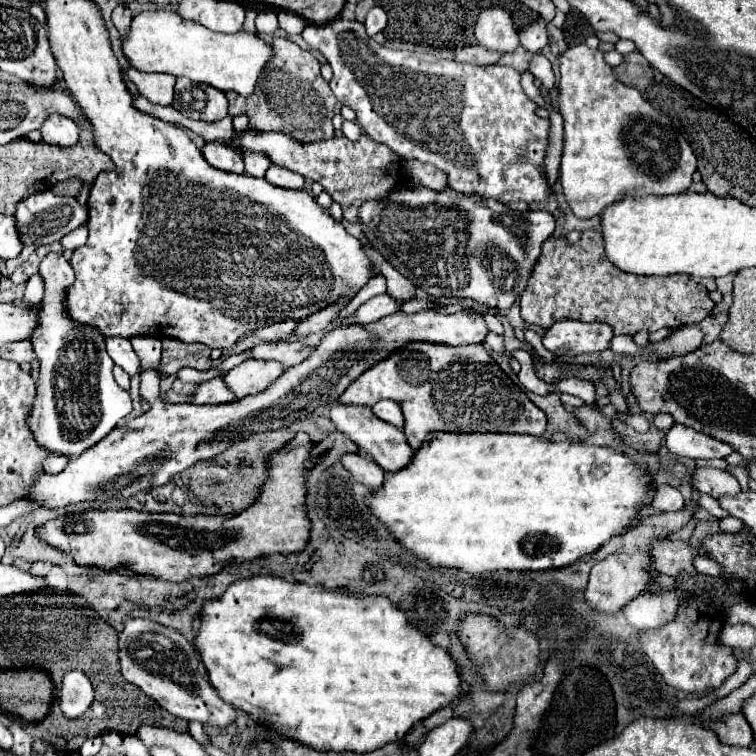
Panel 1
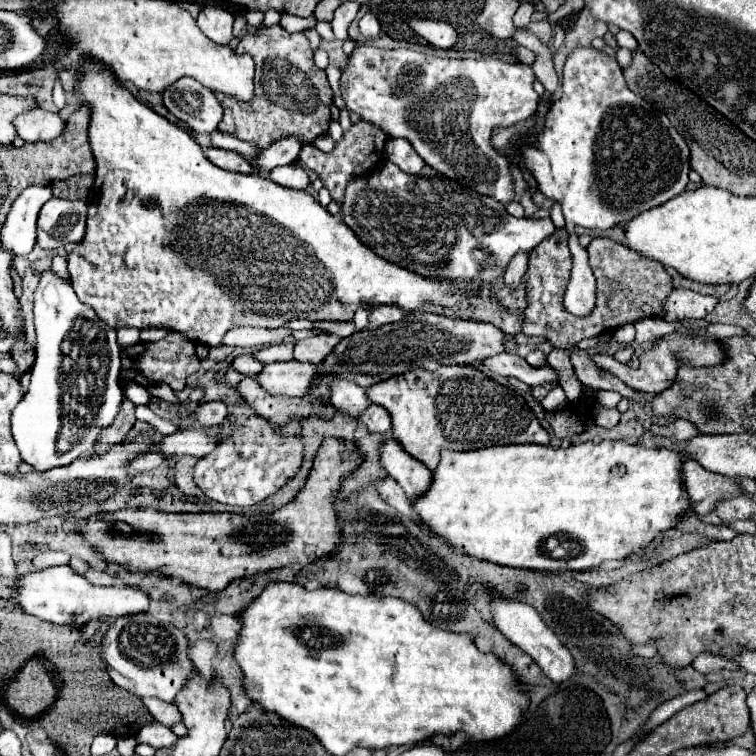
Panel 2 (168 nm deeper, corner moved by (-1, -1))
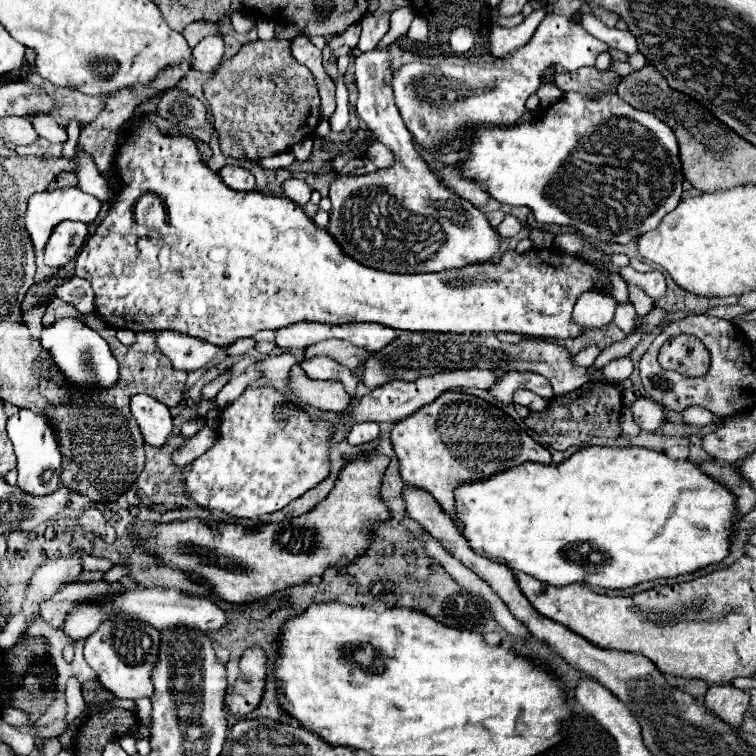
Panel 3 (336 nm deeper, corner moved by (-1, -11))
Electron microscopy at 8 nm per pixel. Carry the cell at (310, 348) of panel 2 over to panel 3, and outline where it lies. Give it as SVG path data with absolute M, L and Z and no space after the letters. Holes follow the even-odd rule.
M324 340L318 344L312 344L304 350L304 360L316 358L316 356L330 356L332 360L336 360L338 364L346 366L348 370L358 370L362 360L366 360L368 350L356 348L346 340Z

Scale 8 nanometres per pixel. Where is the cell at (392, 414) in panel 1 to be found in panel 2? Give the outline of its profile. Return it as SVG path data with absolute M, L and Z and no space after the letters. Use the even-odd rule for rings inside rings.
M370 404L360 416L358 420L362 424L368 426L370 432L376 432L376 434L386 434L390 432L392 424L390 424L390 414L382 408L382 406L376 406L376 404Z

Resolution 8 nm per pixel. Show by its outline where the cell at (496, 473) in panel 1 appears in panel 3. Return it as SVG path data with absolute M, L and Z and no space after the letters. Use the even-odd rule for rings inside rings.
M588 446L572 454L568 460L560 464L538 464L538 462L524 462L520 466L514 466L510 470L502 470L492 474L490 478L476 480L476 482L464 482L458 484L454 490L454 514L460 522L462 536L470 542L470 548L478 552L480 556L486 556L488 560L502 562L510 566L512 570L530 574L538 578L540 582L552 584L552 586L566 586L572 582L582 582L590 586L600 588L630 588L634 584L640 584L644 580L656 580L656 578L674 578L680 574L696 572L698 568L704 568L708 564L718 564L728 556L728 542L730 542L730 518L734 516L734 496L716 480L708 478L688 460L672 460L662 452L648 450L648 448L618 448L618 446Z

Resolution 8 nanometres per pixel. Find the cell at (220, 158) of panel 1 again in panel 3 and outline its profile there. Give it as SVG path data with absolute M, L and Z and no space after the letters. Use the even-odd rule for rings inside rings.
M228 164L224 166L218 176L224 180L226 186L234 188L234 190L254 190L256 184L254 184L254 176L252 172L248 172L246 168L242 166L236 166L236 164Z

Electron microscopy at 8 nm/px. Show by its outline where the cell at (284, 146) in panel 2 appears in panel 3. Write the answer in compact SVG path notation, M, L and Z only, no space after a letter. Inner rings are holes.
M312 138L302 140L302 144L294 144L294 148L290 148L290 152L294 154L294 158L296 158L298 162L308 160L310 154L312 154Z

